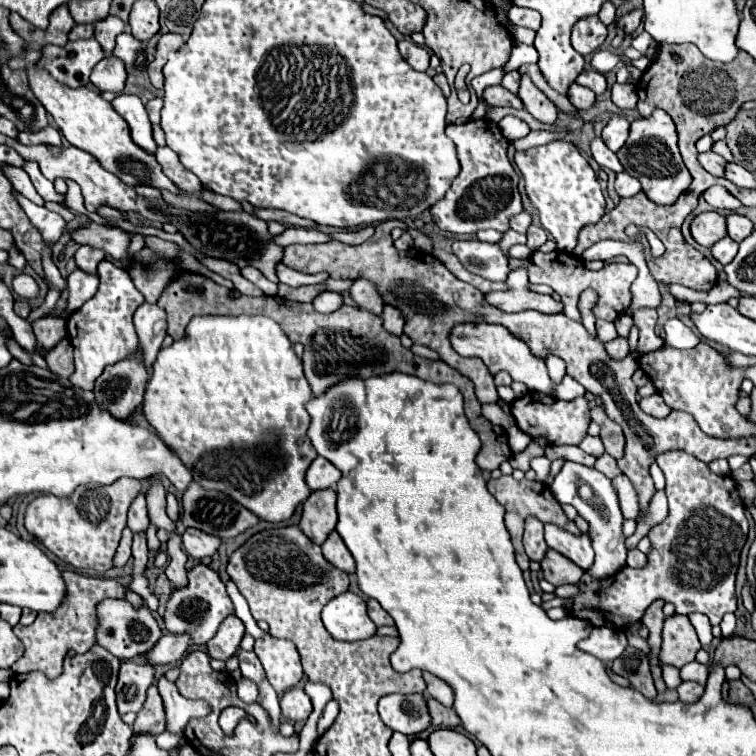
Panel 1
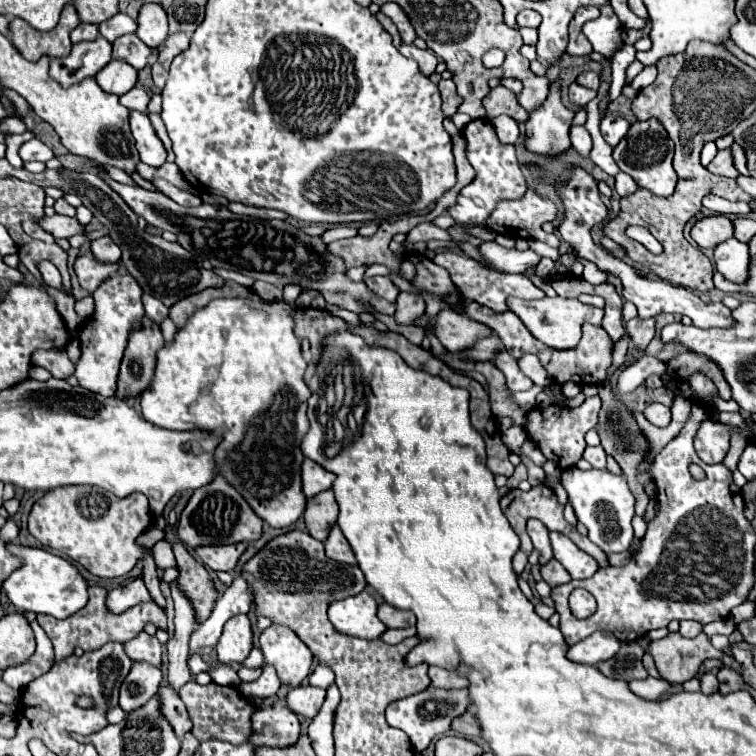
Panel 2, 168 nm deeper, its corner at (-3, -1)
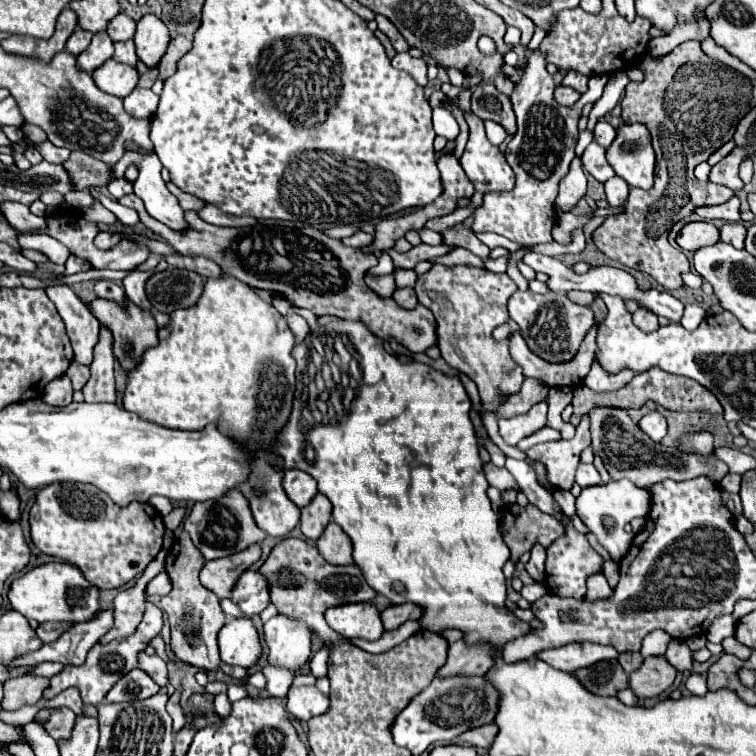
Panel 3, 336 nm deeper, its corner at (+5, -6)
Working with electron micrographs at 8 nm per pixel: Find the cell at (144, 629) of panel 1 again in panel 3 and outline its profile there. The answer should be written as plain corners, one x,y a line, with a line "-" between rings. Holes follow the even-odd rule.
146,652
138,654
138,668
142,668
158,686
166,686
168,680
168,670
166,670
166,662
162,658
148,656

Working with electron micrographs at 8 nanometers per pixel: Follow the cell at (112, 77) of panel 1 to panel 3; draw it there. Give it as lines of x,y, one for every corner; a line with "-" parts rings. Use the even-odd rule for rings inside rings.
106,60
100,68
96,68
92,72
92,80
102,92
124,98
136,88
138,72
136,72
136,68
130,68
126,64

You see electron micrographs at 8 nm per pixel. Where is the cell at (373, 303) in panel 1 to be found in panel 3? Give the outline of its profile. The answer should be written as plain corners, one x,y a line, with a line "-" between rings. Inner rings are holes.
388,274
388,276
366,276
364,278
364,282
366,282
366,286
370,288
370,290
374,290
378,296
382,296
382,298
390,298
392,294
394,294
394,290
396,290
396,284
394,284
394,278
392,278
392,274

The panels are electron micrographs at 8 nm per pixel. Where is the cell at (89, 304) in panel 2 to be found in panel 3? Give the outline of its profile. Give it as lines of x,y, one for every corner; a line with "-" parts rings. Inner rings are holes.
92,300
88,308
100,320
100,324
106,324
112,330
112,336
114,336
114,356
116,356
116,360
120,362
120,366
126,372
134,370
134,366
140,364
144,352
158,344
158,336
156,336
158,328
156,328
156,322
152,318
152,312
140,310
132,302
128,302
128,308
122,310
120,306
114,306
114,302
106,302
106,300

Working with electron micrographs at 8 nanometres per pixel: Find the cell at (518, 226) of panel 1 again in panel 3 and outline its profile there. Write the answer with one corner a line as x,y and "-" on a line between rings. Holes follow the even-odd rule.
532,52
526,62
522,80
516,84
512,106
518,120
518,132
512,136
506,148
506,160
516,174
516,188
510,192
484,194
482,206
474,210
472,230
502,234
518,244
552,242
552,226
556,222
554,200
558,196
558,182
568,174
578,140
578,120
582,104
570,108
560,106
554,100
554,78
546,70
546,60

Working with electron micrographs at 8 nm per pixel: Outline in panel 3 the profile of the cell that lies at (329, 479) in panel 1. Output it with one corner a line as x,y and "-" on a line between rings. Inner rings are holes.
286,470
284,472
284,490
288,494
288,498
296,504
296,506
306,506
316,494
318,494
318,484
314,482
314,478
302,470

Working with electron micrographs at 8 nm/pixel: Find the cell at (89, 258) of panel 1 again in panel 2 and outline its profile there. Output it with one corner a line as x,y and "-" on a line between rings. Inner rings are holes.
100,237
100,239
94,239
92,241
92,253
94,253
94,257
98,259
98,261
120,261
120,249
118,249
118,245
110,239
110,237

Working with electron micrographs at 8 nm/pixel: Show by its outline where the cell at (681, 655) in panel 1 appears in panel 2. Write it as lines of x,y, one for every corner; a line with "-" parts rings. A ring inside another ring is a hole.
702,631
694,639
684,639
680,633
670,633
660,641
650,643
650,655
654,657
660,679
670,685
684,683
692,679
706,659
721,659
725,667
741,674
740,664
728,654
722,654
712,647
710,637

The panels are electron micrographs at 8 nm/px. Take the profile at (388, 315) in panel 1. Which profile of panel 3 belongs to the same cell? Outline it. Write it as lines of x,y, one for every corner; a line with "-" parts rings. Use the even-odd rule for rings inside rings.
398,288
392,298
394,298
396,304
398,304
400,308
404,308
404,310
412,310
412,308
418,306
418,298
416,298
416,294
414,294
412,288

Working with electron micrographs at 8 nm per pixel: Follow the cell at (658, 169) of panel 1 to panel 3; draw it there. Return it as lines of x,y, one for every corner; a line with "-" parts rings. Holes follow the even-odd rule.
620,126
614,142
608,148
608,164
628,182
628,186
650,190
654,186
656,154
646,126

